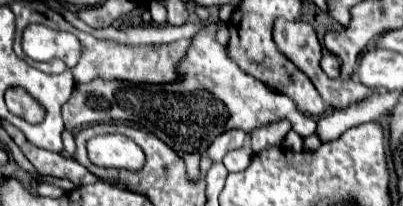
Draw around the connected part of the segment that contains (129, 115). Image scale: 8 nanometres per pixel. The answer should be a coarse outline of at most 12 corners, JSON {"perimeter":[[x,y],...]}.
{"perimeter":[[222,25],[192,37],[174,83],[92,79],[74,87],[68,131],[132,121],[196,179],[230,129],[316,121],[240,71]]}

